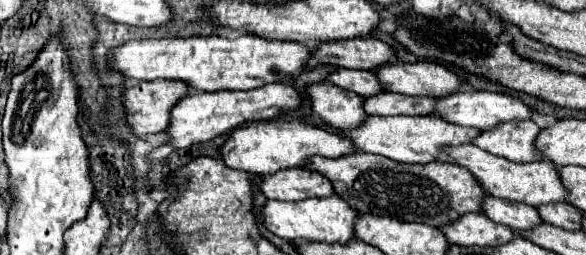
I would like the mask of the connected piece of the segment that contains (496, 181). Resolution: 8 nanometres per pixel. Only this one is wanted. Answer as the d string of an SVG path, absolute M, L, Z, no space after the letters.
M457 145L457 147L449 147L445 153L457 165L467 167L475 175L475 179L483 185L483 189L487 189L487 193L493 197L527 203L533 207L567 201L567 189L563 189L563 181L559 181L559 169L551 161L513 163L505 157L483 151L477 145Z

